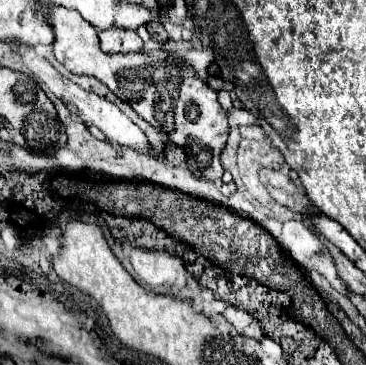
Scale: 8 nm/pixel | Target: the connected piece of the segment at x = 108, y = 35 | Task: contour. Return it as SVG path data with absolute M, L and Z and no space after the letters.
M106 29L98 33L100 47L104 47L104 53L116 55L116 53L130 53L142 49L142 39L136 35L136 31L124 31L124 29Z

